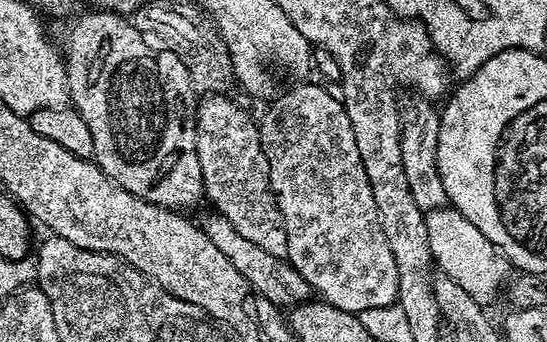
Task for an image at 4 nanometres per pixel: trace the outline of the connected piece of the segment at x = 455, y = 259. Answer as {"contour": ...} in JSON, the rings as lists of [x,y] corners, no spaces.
{"contour":[[[450,205],[426,212],[426,217],[434,266],[450,279],[458,279],[461,289],[465,289],[473,301],[490,305],[509,279],[509,264],[502,251],[485,237],[485,233],[481,233],[481,229],[477,229],[477,225],[473,225],[473,221]]]}

